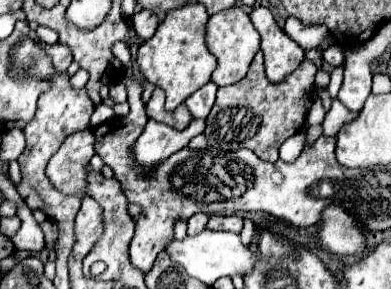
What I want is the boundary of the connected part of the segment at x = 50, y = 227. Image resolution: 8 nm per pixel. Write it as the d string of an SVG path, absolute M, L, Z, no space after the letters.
M45 220L45 222L41 224L41 228L43 228L43 232L45 232L45 246L47 246L49 250L53 250L53 246L55 246L55 242L57 242L57 224L55 224L53 220Z

